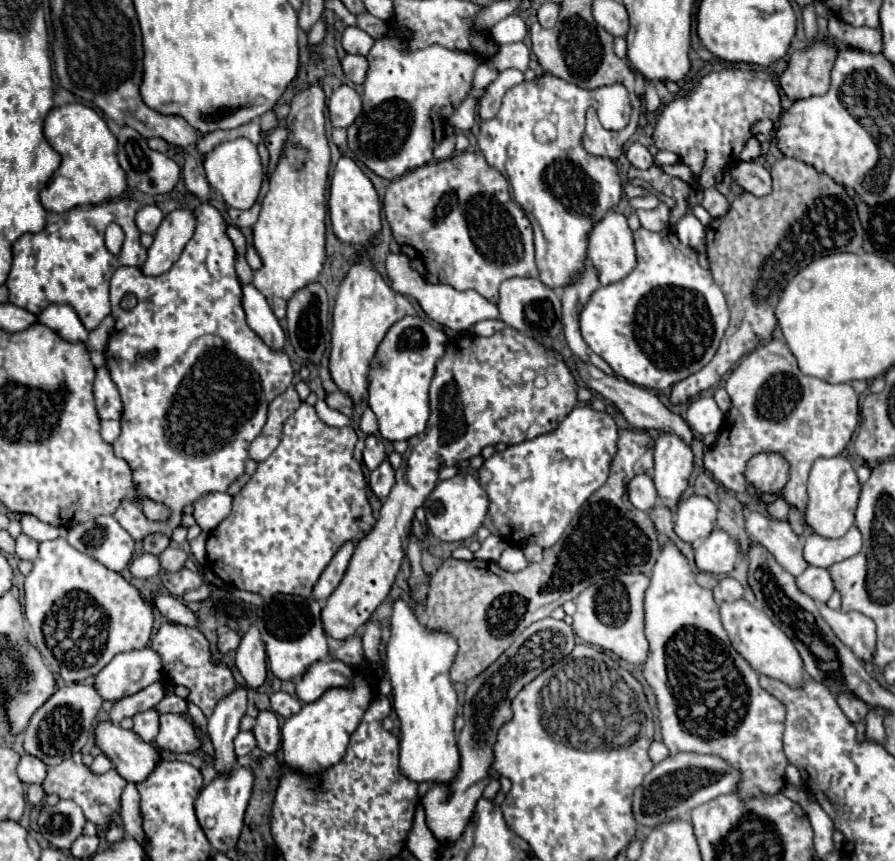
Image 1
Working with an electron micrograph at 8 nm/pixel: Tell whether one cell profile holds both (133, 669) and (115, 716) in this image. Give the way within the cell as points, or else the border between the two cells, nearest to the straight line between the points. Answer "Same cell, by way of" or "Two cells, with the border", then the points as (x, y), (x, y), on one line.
Two cells, with the border (110, 704), (124, 699), (126, 696), (137, 694), (150, 684), (154, 684), (154, 682), (164, 682)

